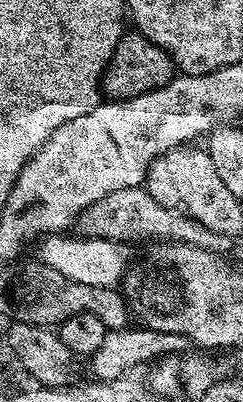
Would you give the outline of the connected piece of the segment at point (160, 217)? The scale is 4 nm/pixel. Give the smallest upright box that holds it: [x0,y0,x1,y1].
[74,186,218,248]

